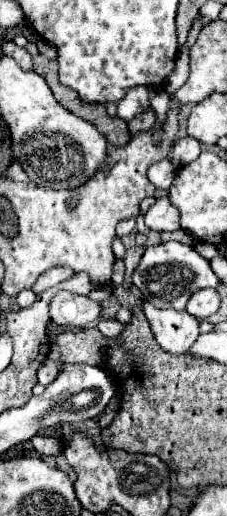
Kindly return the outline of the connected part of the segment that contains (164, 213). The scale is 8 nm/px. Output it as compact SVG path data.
M167 195L159 197L155 205L145 213L145 225L159 233L179 229L179 211L175 211L175 205L169 203Z

